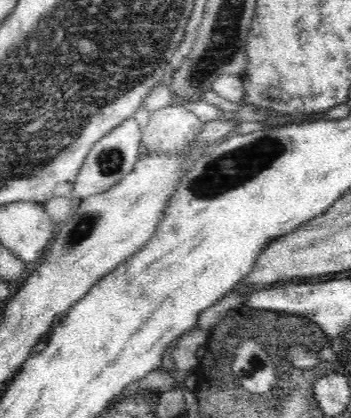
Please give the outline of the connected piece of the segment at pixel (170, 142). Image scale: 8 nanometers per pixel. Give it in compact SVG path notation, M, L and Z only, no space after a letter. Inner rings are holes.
M170 105L160 110L151 111L149 122L145 128L141 128L142 142L150 153L170 153L170 155L179 155L182 151L189 148L189 144L194 142L197 135L200 134L203 122L183 105Z

